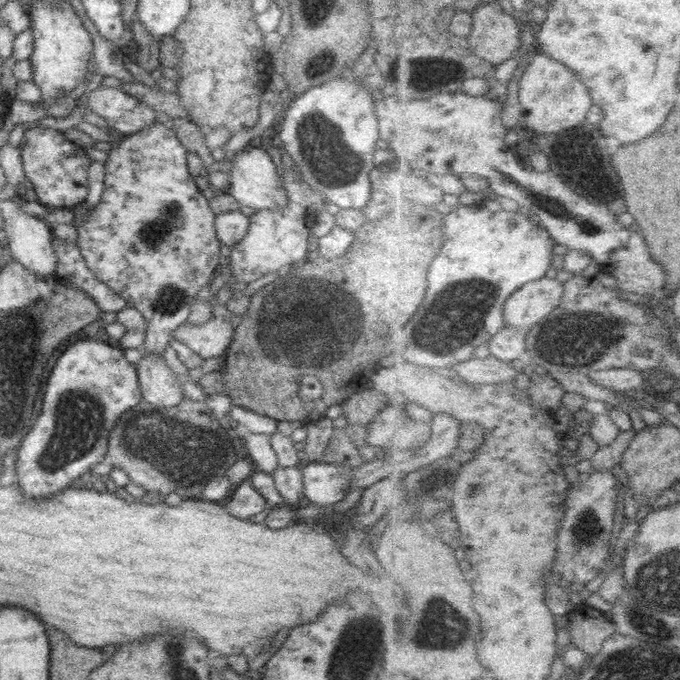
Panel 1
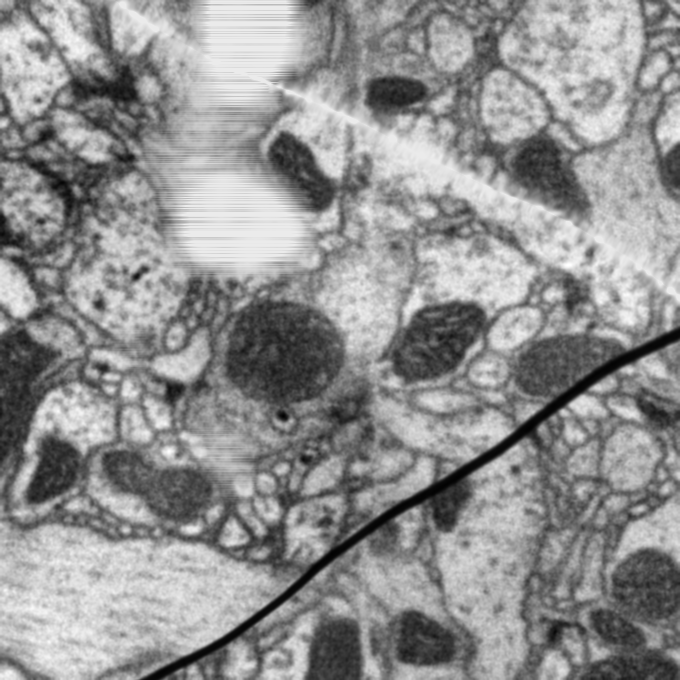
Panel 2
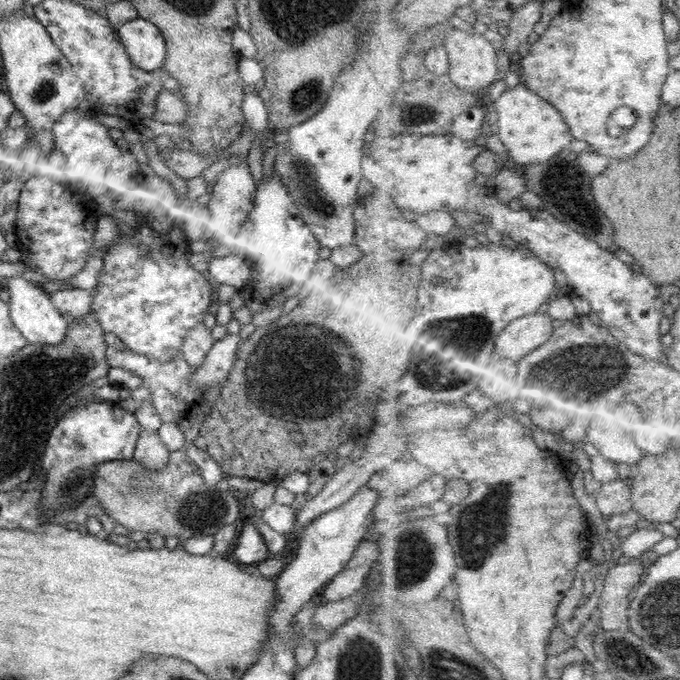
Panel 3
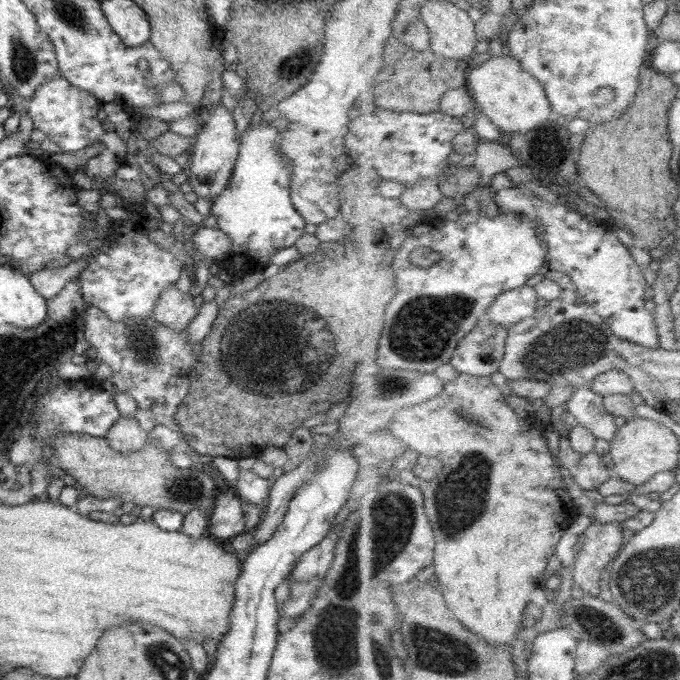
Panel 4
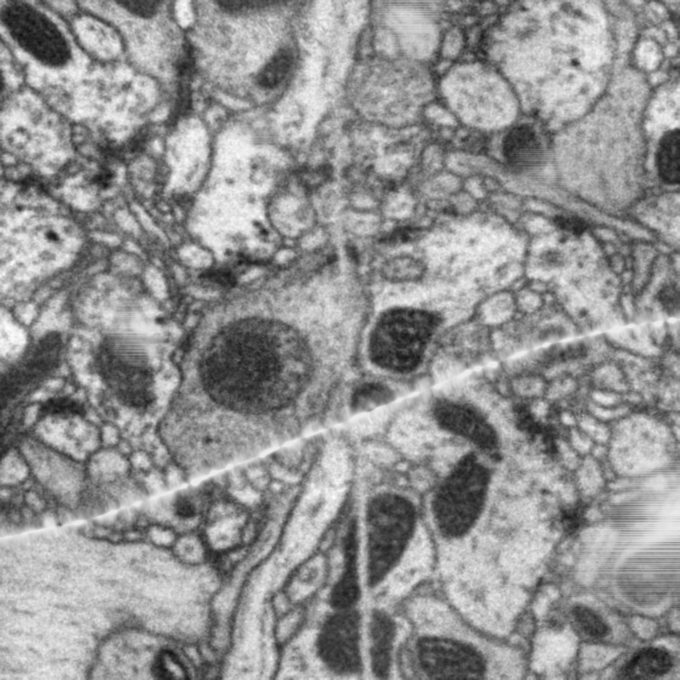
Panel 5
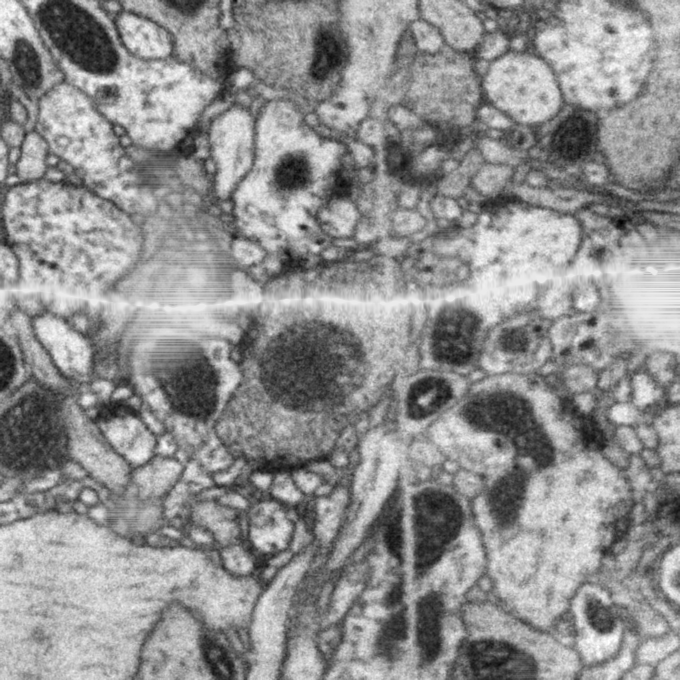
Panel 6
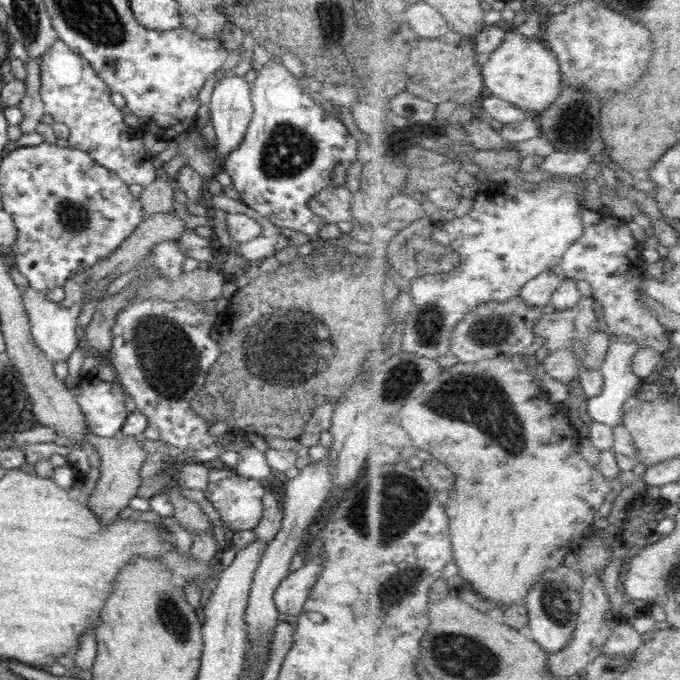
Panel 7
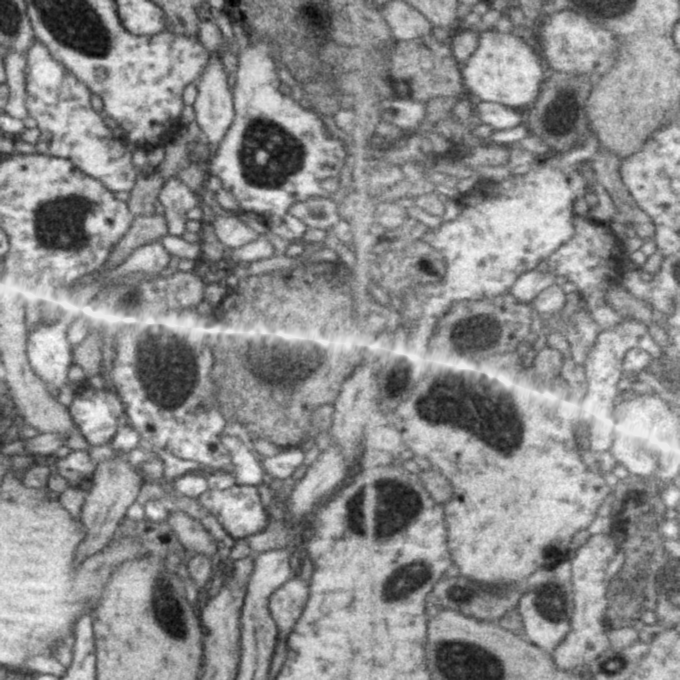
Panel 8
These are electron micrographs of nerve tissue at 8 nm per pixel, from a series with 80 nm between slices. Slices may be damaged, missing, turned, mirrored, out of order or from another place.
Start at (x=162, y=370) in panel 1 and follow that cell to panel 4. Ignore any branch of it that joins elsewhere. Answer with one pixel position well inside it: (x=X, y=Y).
(x=125, y=438)

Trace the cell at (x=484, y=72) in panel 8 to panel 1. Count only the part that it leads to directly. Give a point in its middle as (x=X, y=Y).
(x=555, y=99)

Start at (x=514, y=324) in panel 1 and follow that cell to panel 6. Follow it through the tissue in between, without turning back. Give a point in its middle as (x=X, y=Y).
(x=554, y=304)

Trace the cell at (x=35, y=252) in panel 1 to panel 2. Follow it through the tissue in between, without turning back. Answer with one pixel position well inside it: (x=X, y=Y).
(x=9, y=284)

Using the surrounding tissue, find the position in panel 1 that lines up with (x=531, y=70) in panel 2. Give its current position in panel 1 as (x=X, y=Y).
(x=574, y=55)

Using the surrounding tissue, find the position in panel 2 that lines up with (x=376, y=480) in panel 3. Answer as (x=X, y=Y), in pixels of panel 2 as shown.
(x=362, y=465)

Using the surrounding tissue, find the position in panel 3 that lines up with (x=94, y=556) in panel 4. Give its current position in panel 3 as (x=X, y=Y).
(x=118, y=581)

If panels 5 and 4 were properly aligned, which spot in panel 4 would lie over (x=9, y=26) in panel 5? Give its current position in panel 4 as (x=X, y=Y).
(x=41, y=2)

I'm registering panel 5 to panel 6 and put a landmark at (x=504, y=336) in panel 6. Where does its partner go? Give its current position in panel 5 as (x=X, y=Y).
(x=448, y=339)

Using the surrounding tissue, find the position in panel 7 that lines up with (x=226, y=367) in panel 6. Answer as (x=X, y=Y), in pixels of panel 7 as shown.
(x=201, y=341)

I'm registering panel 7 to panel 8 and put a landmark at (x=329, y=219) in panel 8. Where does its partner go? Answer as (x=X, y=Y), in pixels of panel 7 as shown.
(x=345, y=215)

